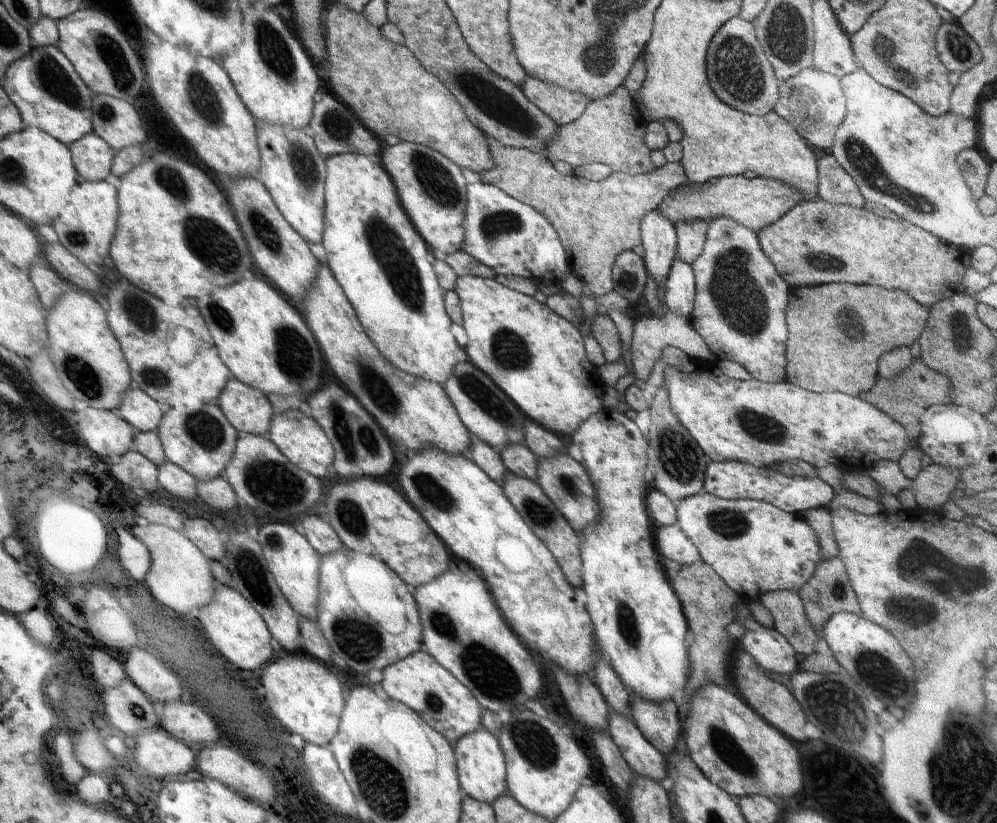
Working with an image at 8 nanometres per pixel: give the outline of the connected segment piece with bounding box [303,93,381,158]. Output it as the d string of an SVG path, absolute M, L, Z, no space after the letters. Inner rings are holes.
M332 93L323 94L320 100L316 100L311 122L303 130L308 132L318 153L324 158L343 153L357 153L368 158L381 154L380 142L377 137L359 122L350 107L344 103L340 104Z

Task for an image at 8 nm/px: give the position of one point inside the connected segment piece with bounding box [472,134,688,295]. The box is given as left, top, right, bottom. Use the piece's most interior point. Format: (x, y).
(595, 221)

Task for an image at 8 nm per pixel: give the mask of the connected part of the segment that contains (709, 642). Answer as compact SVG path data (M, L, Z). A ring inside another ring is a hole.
M704 562L696 565L682 565L678 572L666 570L665 574L671 582L671 586L673 587L676 597L679 598L684 617L688 622L688 630L690 630L692 640L694 640L694 642L690 644L689 648L691 673L688 676L686 687L682 690L682 696L684 696L684 698L680 698L680 700L676 702L676 704L678 704L677 710L679 711L679 715L682 716L682 724L684 724L684 716L687 714L689 708L689 698L694 691L703 685L708 685L709 683L719 685L726 689L727 692L730 692L743 700L741 693L736 690L734 679L732 680L732 678L730 678L730 674L728 674L728 666L730 666L730 652L732 652L732 650L730 650L730 636L726 631L726 626L735 620L735 602L740 601L742 603L744 598L734 593L712 571L712 568L708 567Z

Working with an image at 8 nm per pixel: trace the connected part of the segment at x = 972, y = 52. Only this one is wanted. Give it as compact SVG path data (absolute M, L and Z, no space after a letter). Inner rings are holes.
M943 22L935 35L938 59L949 73L970 70L981 62L981 51L976 42L958 25Z

